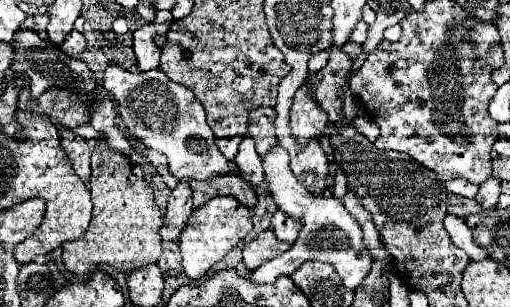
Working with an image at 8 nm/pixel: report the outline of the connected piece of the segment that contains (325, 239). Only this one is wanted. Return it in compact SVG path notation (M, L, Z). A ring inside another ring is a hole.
M277 146L271 154L267 154L263 158L263 170L265 170L265 182L269 186L269 192L271 192L275 204L281 204L281 210L287 212L289 216L299 216L303 222L303 228L299 232L297 242L287 252L261 264L259 268L255 268L255 272L251 272L247 276L247 280L253 284L269 284L269 282L275 282L279 276L291 276L295 272L295 268L299 268L307 260L319 260L319 262L327 262L327 264L335 266L343 284L349 290L359 288L361 282L367 278L367 268L371 268L371 256L363 248L361 226L357 224L357 220L353 216L349 216L349 212L345 210L345 206L339 200L315 198L313 194L309 194L303 188L303 184L299 184L297 178L291 174L289 154L283 148Z

